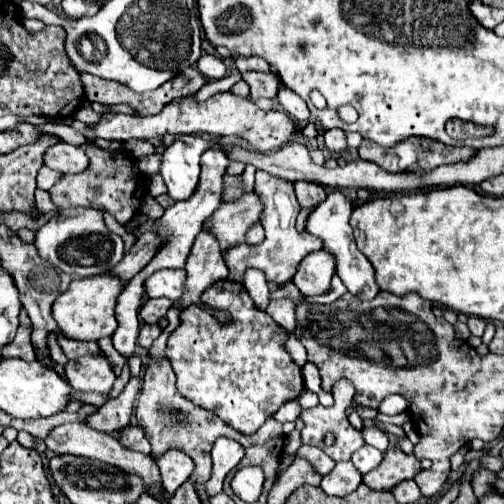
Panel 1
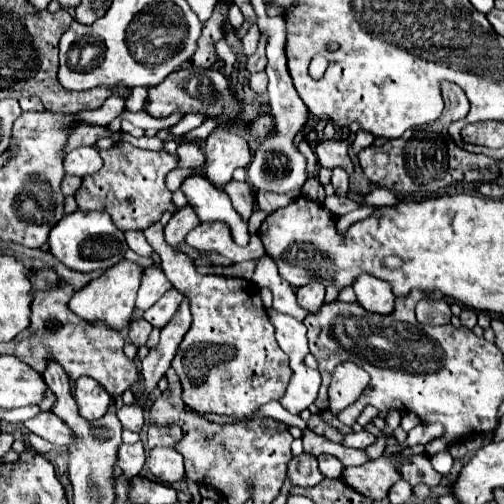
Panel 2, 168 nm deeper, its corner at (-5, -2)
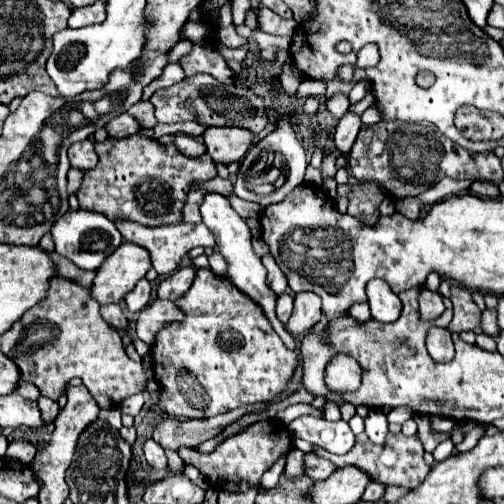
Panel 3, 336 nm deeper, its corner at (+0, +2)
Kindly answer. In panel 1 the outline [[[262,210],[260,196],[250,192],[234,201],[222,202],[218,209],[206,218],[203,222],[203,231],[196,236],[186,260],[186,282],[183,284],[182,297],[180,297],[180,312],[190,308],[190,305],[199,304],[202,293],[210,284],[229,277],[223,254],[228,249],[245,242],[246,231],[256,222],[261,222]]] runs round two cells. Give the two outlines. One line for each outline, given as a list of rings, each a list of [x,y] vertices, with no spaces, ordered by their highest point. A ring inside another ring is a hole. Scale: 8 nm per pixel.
[[[255,192],[245,193],[234,201],[222,202],[203,222],[203,230],[211,233],[211,236],[218,241],[219,249],[225,254],[228,249],[245,242],[246,231],[250,230],[256,222],[261,222],[262,210],[260,196]]]
[[[206,230],[200,231],[192,244],[185,273],[180,312],[190,308],[190,305],[199,304],[202,293],[210,284],[229,277],[219,243]]]

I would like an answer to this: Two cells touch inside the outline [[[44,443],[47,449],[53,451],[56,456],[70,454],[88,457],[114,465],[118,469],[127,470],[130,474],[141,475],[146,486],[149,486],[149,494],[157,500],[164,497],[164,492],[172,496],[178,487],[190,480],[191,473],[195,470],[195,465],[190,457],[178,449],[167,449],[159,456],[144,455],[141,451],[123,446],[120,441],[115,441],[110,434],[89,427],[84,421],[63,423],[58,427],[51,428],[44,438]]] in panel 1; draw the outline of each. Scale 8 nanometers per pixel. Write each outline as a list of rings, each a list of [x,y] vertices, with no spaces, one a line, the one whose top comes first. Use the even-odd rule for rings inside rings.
[[[68,422],[58,425],[58,427],[51,428],[44,443],[47,449],[53,451],[56,456],[59,455],[76,455],[95,459],[116,466],[118,469],[127,470],[130,474],[139,474],[145,480],[146,486],[149,486],[149,494],[155,499],[161,500],[164,497],[163,486],[161,486],[160,472],[158,466],[155,464],[153,455],[144,455],[141,451],[129,449],[123,446],[120,441],[115,441],[108,433],[98,431],[93,427],[89,427],[83,422]]]
[[[167,449],[159,456],[153,456],[153,459],[160,472],[161,486],[171,496],[178,487],[190,480],[191,473],[195,470],[190,457],[178,449]]]

